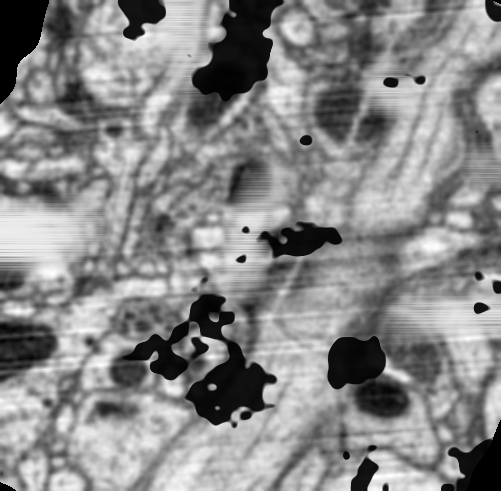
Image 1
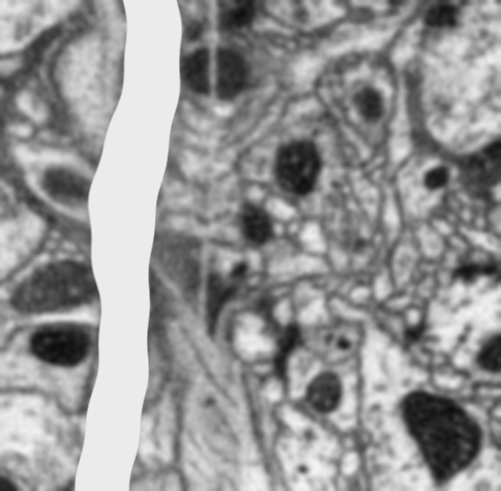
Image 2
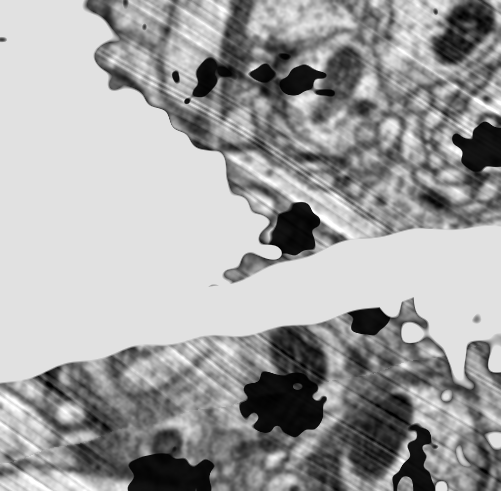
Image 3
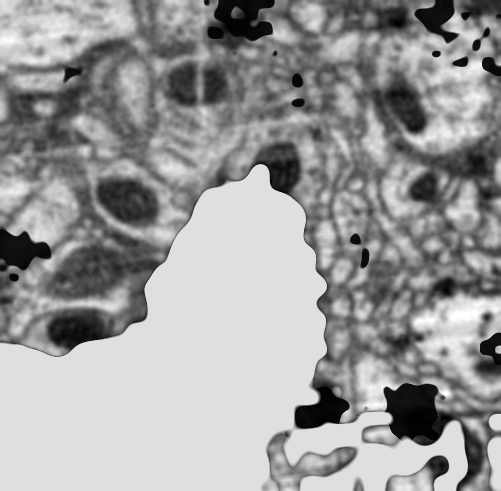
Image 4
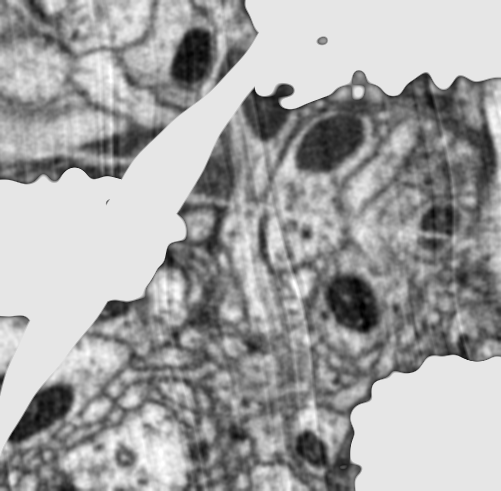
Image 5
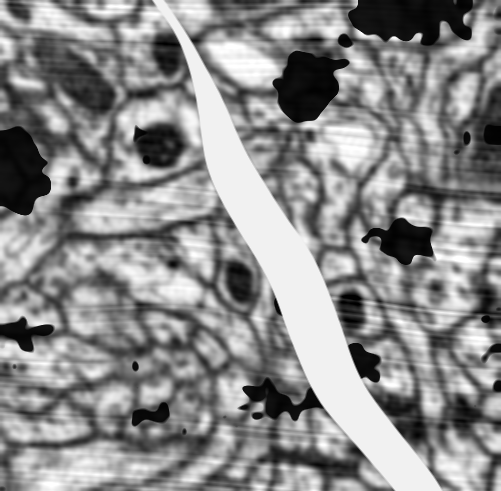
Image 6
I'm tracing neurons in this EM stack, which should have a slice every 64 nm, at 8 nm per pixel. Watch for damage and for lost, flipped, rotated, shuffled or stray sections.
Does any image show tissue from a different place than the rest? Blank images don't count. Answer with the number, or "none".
6

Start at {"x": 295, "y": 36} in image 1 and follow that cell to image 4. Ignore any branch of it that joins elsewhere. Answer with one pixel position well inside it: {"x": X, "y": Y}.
{"x": 311, "y": 17}

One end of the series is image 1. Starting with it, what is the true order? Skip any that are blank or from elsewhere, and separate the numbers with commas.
1, 2, 4, 5, 3

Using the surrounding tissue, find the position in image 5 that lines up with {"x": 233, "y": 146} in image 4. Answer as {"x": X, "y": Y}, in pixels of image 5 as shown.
{"x": 373, "y": 259}

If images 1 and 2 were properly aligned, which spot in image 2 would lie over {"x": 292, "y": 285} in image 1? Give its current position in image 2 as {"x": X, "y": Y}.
{"x": 201, "y": 252}

